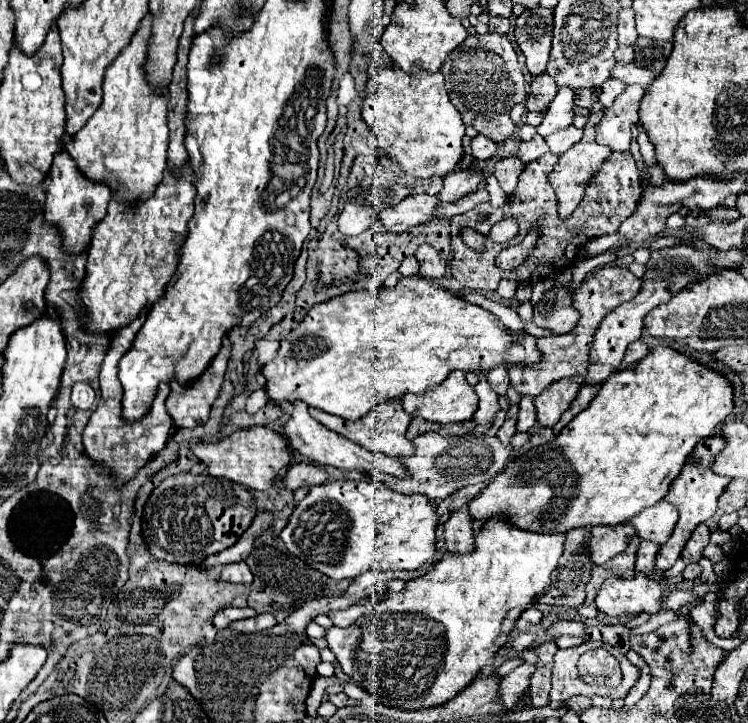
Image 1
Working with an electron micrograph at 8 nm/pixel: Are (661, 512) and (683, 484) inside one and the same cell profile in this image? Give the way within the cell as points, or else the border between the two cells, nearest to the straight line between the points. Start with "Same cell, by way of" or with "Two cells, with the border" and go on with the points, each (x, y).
Two cells, with the border (660, 546), (668, 542), (679, 519), (678, 508), (668, 503), (664, 498)

